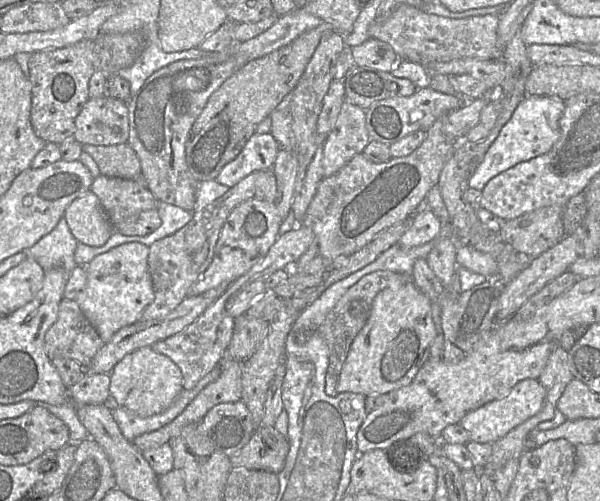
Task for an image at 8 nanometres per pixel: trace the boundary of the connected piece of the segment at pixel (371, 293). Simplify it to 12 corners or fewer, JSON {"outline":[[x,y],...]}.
{"outline":[[388,270],[363,276],[318,328],[329,351],[325,393],[334,396],[350,346],[375,296],[411,280]]}

